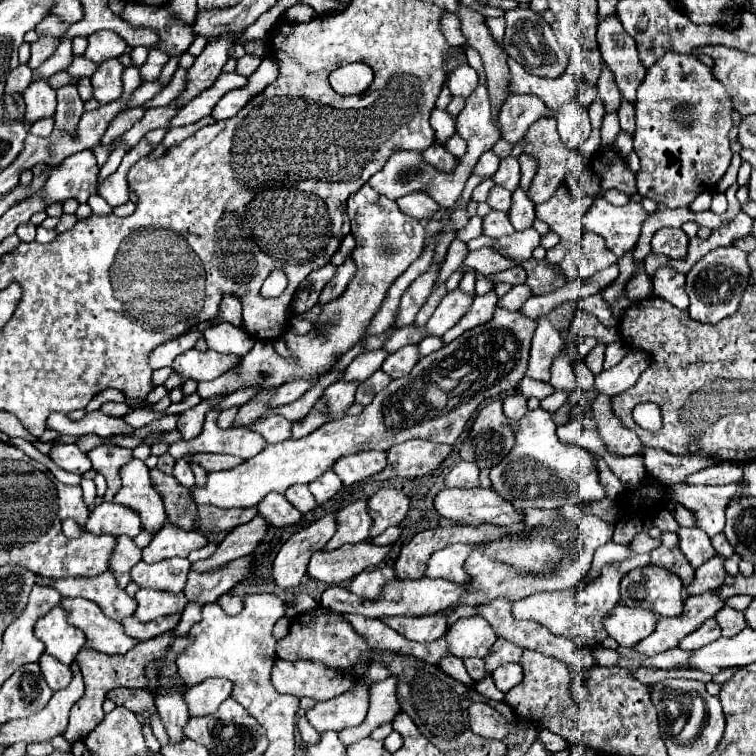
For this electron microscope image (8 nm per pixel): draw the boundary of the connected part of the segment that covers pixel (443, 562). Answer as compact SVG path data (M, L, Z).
M455 543L445 549L439 549L431 555L427 563L427 577L441 577L455 583L469 583L469 573L465 571L465 561L473 551L471 545Z

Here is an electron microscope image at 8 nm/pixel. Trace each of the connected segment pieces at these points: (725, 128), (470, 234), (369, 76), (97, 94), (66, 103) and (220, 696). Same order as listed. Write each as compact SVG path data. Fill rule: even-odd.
M665 53L653 67L647 69L643 83L637 89L635 111L637 129L633 135L633 151L641 159L641 169L637 173L637 193L641 197L649 197L655 203L677 209L691 205L697 195L711 191L717 185L731 161L729 131L733 127L733 103L707 65L703 65L695 55Z
M481 215L471 217L467 227L463 227L463 231L457 233L457 237L461 237L461 239L475 239L479 235L483 235L483 217Z
M349 63L331 71L329 83L341 95L361 95L373 83L373 71L365 63Z
M117 57L103 61L97 71L91 77L93 83L93 97L105 105L115 101L117 97L121 97L123 93L123 85L121 85L121 77L123 77L123 65L119 63Z
M69 83L57 91L57 111L55 111L55 127L57 129L73 129L83 113L83 101L77 93L77 83Z
M205 679L201 685L185 691L185 703L191 715L207 715L217 711L217 707L231 697L231 691L233 683L229 679Z

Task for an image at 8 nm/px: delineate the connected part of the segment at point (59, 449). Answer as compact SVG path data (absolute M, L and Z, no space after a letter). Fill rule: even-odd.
M69 443L69 445L53 445L53 449L49 451L49 457L65 471L71 471L71 473L85 473L91 469L91 461L89 457L75 445L75 443Z

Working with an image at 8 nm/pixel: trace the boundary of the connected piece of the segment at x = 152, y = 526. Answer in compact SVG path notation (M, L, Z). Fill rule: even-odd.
M133 459L121 467L121 489L115 495L115 503L127 505L141 517L147 531L159 531L167 519L163 501L149 481L149 469L141 459Z

